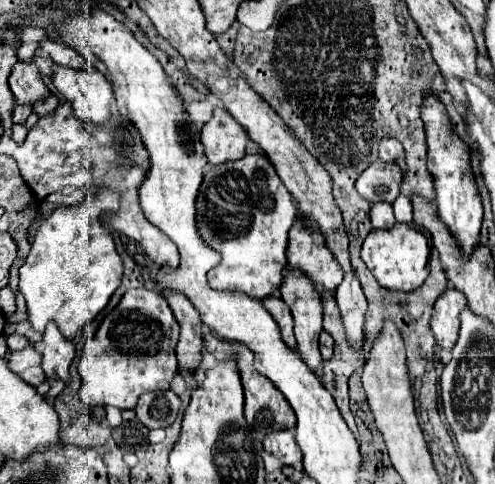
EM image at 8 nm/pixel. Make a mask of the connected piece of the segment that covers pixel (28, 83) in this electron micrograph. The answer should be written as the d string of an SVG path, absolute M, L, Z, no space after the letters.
M16 61L14 69L10 71L8 85L16 97L18 103L36 103L38 99L44 99L48 93L48 87L42 81L40 69L34 61Z

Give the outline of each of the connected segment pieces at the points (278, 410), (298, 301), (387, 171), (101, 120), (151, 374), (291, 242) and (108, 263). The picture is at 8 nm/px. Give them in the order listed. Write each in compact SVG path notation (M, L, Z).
M208 333L204 337L206 341L206 347L208 351L216 357L216 359L228 359L230 355L234 357L236 361L236 369L240 373L240 379L242 379L242 387L244 387L244 397L246 397L246 403L244 403L244 415L246 415L246 421L262 435L268 435L268 433L274 433L274 431L282 431L282 429L296 429L296 415L290 407L290 403L286 401L286 397L272 385L270 379L266 379L264 375L260 375L256 369L254 369L254 355L252 351L246 347L246 345L232 345L230 341L226 339L218 339L214 337L212 333Z
M286 273L280 297L292 311L294 335L304 363L310 369L320 369L322 355L318 351L318 335L322 331L322 299L318 289L314 289L302 273Z
M374 163L370 165L356 181L358 193L368 203L394 203L394 199L400 195L400 183L402 183L402 171L396 163Z
M52 63L52 83L54 87L72 103L74 115L80 121L92 121L102 127L108 117L112 117L110 101L114 101L114 91L110 81L96 69L68 69L60 63Z
M150 289L126 291L120 303L102 319L98 331L84 349L84 355L80 359L80 383L82 383L80 399L86 405L100 405L100 407L112 405L124 411L124 409L134 409L140 395L148 391L170 389L170 381L178 373L178 363L176 363L178 335L180 335L180 325L160 291L150 291Z
M298 217L290 229L286 257L288 269L302 269L320 291L334 291L342 283L338 261L334 261L334 255L326 249L322 237L306 229L306 221L302 221L302 217Z
M100 187L74 207L54 209L36 229L26 263L20 267L20 293L26 299L30 323L38 333L44 333L46 325L56 321L62 335L74 339L118 289L124 267L114 237L102 223L102 215L118 211L118 205L118 193Z

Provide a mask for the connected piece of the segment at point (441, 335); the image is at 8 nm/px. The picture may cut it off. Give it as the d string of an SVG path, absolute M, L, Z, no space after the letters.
M446 289L434 305L432 331L442 349L452 349L460 329L460 311L466 307L466 297L458 289Z

